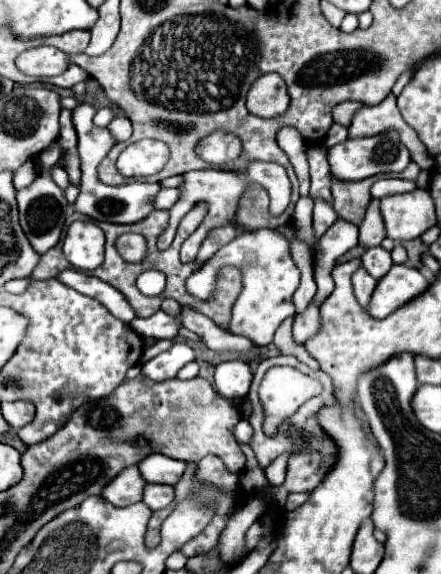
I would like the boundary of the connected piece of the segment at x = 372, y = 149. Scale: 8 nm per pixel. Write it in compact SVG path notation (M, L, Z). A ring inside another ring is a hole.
M386 130L382 134L370 136L370 138L350 138L342 144L336 144L328 150L328 162L332 176L338 180L364 180L374 174L386 174L386 172L402 172L410 164L410 152L400 142L400 136L396 130Z

